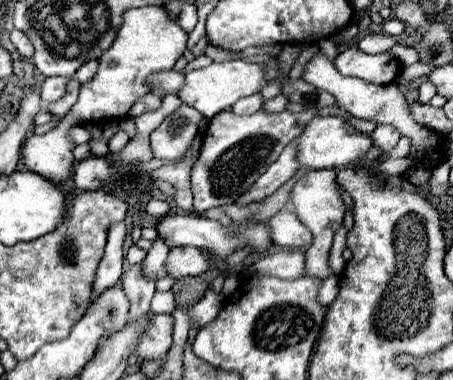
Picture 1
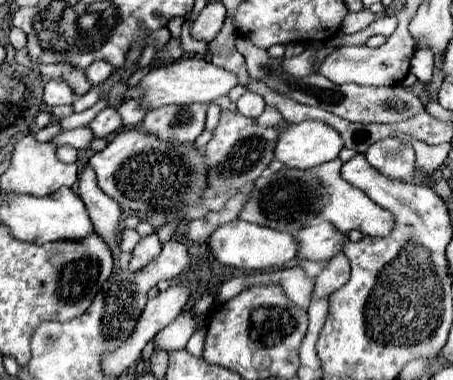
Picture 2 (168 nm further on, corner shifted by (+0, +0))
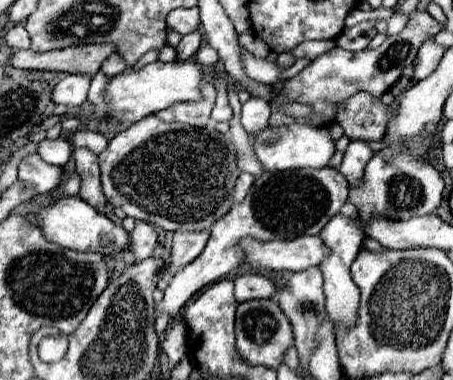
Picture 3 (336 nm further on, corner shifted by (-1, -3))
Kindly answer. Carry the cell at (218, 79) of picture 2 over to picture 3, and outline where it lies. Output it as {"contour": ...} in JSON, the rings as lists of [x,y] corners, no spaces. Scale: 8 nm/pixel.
{"contour":[[[173,61],[173,63],[151,63],[139,71],[125,71],[117,79],[111,79],[107,85],[107,101],[111,115],[119,121],[137,123],[149,115],[155,115],[161,109],[171,107],[173,103],[199,101],[203,83],[203,69],[195,61]]]}

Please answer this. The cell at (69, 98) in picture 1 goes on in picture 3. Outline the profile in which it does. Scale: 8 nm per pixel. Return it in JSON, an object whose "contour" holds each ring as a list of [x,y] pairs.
{"contour":[[[79,45],[47,53],[33,53],[27,49],[27,51],[17,51],[11,57],[11,65],[33,71],[61,71],[61,73],[79,73],[95,77],[101,63],[111,53],[113,47],[101,47],[101,45]]]}

